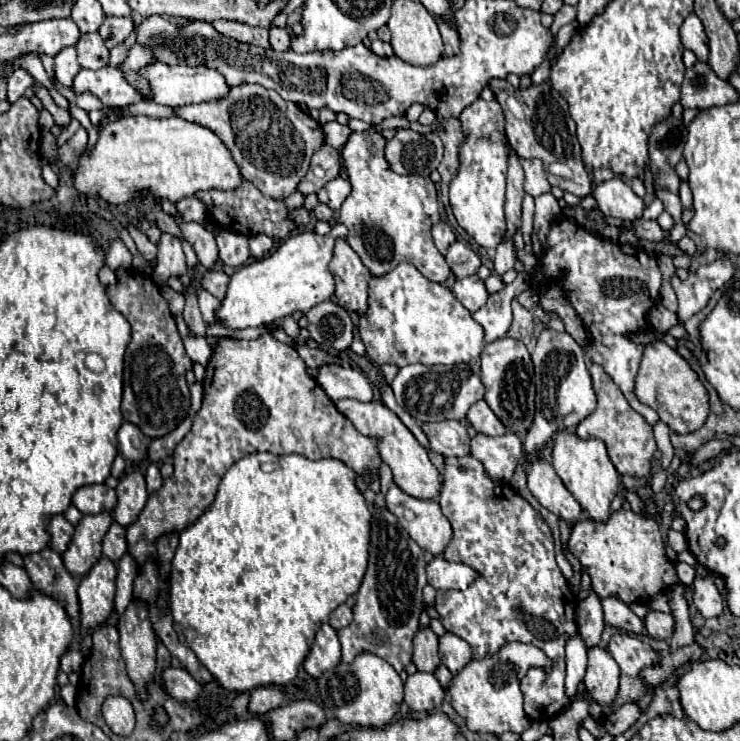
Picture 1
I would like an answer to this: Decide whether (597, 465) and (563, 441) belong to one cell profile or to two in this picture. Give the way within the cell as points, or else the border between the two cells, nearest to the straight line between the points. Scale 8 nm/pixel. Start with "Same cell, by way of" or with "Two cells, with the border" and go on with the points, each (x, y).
Same cell, by way of (581, 455)

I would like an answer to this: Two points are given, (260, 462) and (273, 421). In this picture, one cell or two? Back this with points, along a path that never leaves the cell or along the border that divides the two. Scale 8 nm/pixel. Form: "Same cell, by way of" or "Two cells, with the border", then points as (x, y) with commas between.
Two cells, with the border (224, 477), (235, 461), (245, 457), (245, 455), (249, 455), (249, 453), (297, 454), (304, 457)

